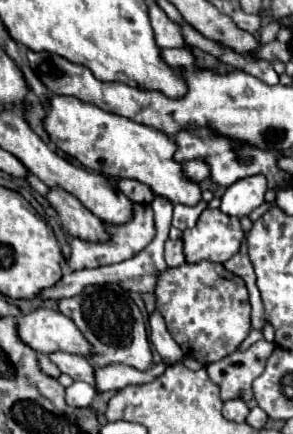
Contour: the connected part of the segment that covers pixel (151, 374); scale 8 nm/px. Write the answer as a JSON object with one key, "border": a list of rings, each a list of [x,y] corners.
{"border":[[[112,363],[112,365],[106,365],[106,367],[92,365],[92,369],[94,369],[94,379],[96,379],[94,387],[98,391],[118,391],[126,385],[146,383],[146,381],[158,377],[166,369],[166,363],[154,365],[148,371],[138,371],[138,369],[122,365],[122,363]]]}

